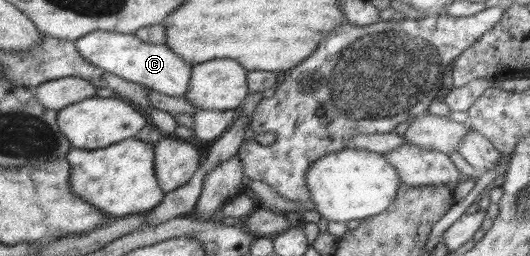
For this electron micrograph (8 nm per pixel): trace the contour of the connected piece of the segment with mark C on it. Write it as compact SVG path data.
M103 30L86 33L74 42L81 57L91 65L159 93L186 99L186 89L193 65L185 63L180 55L171 51L165 44L145 43L133 34Z

